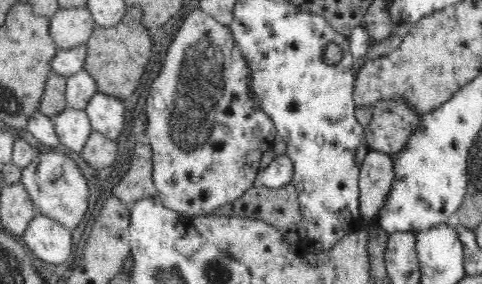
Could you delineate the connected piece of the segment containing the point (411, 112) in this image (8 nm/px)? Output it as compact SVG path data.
M402 97L380 98L370 106L372 118L364 130L371 150L394 155L420 130L422 115Z

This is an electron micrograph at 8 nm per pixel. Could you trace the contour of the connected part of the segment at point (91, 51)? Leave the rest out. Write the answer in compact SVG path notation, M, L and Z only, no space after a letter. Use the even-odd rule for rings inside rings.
M127 7L127 12L118 24L110 27L96 26L92 36L86 42L86 60L84 70L90 73L98 88L98 92L124 100L135 92L148 55L151 54L151 30L142 24L142 9L140 7Z

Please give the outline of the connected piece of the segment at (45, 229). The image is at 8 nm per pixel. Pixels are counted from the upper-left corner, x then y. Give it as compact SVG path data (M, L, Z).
M36 214L20 237L40 260L62 264L72 252L72 231L56 219Z

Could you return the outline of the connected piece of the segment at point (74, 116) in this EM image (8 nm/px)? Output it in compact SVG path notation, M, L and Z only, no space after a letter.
M68 106L66 110L62 110L51 120L54 123L55 136L60 139L60 143L64 144L66 148L80 153L93 131L86 113Z

